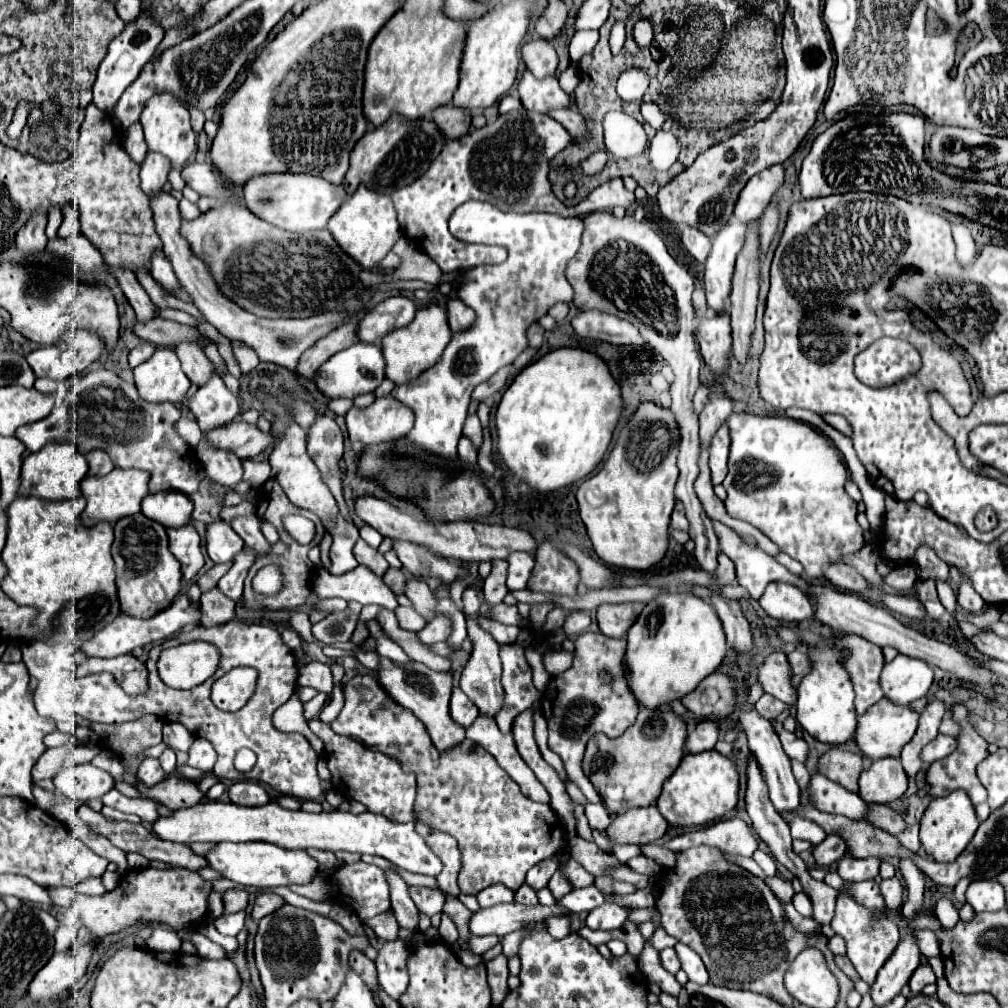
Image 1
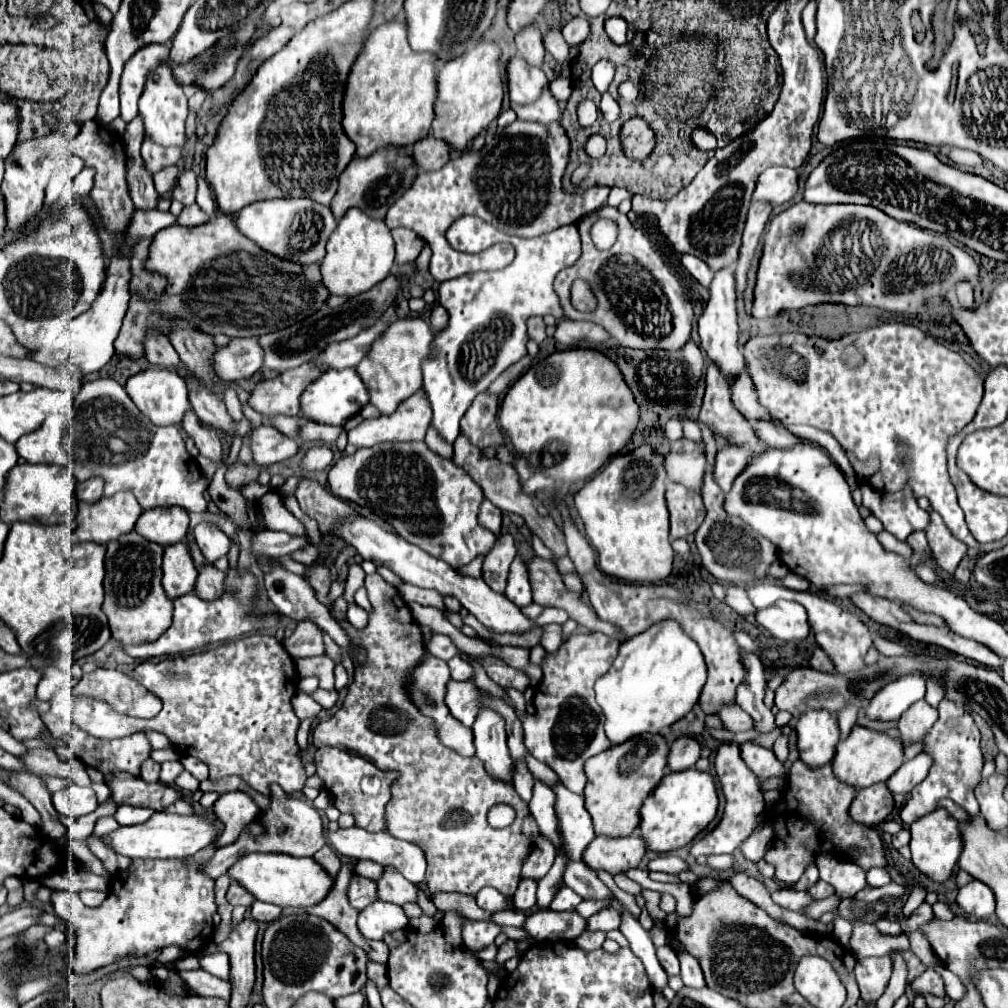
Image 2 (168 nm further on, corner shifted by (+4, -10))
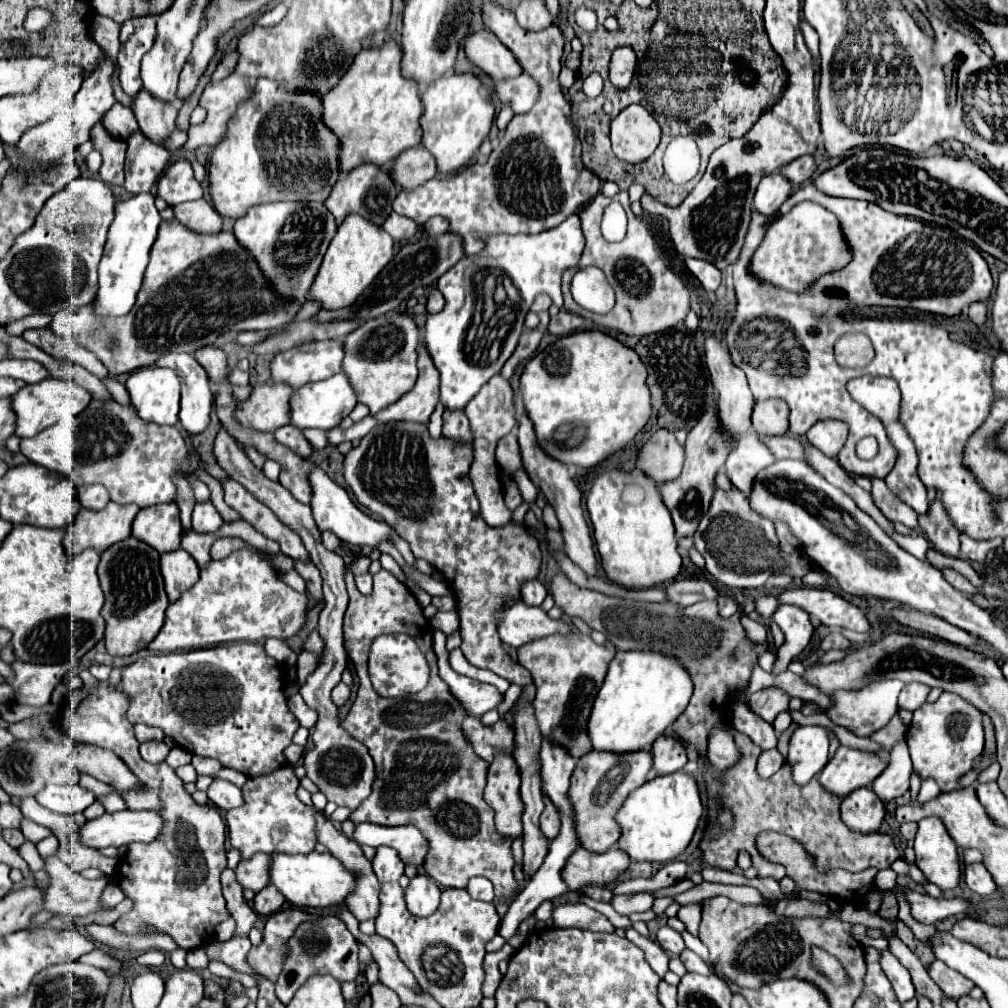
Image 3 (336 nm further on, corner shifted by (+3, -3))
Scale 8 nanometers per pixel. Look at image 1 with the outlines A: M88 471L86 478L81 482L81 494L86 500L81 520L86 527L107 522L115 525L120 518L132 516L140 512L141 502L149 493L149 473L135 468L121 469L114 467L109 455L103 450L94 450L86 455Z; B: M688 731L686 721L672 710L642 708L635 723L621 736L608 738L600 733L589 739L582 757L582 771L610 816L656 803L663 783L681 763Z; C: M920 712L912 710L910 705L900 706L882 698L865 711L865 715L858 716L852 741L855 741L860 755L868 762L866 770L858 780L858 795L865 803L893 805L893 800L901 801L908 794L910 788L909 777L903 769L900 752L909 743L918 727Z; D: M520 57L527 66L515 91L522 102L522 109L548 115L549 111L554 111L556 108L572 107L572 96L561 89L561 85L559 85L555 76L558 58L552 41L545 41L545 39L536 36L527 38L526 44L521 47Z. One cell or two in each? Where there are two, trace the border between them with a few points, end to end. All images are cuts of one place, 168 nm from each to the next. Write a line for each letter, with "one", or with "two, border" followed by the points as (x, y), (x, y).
A: two, border (114, 467), (104, 475), (86, 477)
B: one
C: two, border (899, 758), (883, 757), (868, 762)
D: two, border (527, 69), (538, 78), (554, 75)

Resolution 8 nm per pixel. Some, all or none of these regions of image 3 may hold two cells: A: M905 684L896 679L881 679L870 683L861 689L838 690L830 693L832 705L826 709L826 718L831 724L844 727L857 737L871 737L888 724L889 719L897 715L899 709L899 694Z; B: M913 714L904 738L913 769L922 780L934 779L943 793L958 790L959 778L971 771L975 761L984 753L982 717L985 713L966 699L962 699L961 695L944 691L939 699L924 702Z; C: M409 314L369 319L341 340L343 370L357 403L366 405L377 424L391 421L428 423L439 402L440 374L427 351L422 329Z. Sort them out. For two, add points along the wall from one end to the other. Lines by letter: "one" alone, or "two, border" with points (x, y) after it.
A: one
B: one
C: two, border (421, 336), (416, 345), (416, 368), (418, 374), (412, 388), (373, 416)

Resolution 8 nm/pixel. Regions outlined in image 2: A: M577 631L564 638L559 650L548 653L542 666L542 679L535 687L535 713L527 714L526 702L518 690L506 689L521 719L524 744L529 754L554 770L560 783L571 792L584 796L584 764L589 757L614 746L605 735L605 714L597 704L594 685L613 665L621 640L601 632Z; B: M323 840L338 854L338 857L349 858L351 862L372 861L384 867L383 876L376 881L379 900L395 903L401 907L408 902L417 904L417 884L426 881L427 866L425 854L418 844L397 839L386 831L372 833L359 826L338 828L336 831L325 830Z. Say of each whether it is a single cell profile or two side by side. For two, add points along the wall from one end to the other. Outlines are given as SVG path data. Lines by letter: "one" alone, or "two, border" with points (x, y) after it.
A: one
B: two, border (384, 869), (388, 867), (394, 868), (416, 885)

